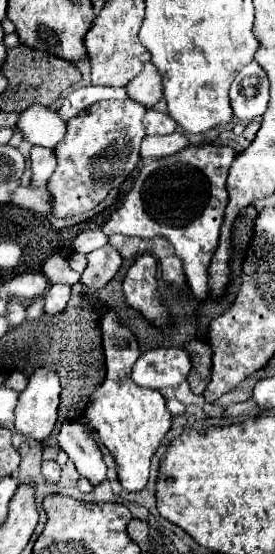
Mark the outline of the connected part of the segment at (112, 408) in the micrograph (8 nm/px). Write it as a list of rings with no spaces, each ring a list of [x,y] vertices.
[[[105,313],[101,319],[103,329],[103,349],[107,361],[107,377],[103,385],[93,393],[87,405],[87,419],[97,425],[97,435],[101,443],[111,451],[117,463],[117,477],[123,489],[141,491],[149,479],[151,457],[161,445],[163,437],[171,429],[171,413],[167,411],[165,397],[155,389],[141,389],[133,385],[131,367],[141,355],[135,335],[131,329],[119,323],[115,313]]]

